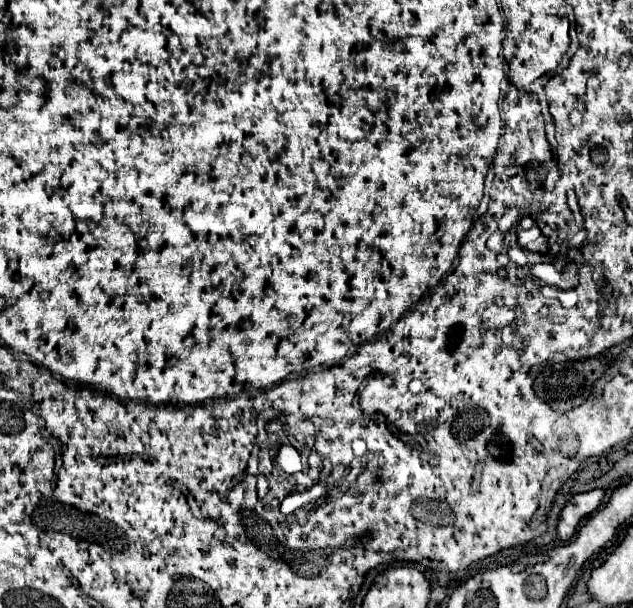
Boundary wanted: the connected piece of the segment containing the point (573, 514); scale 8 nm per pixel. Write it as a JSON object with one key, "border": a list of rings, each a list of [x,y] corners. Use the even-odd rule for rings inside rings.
{"border":[[[604,489],[572,495],[558,517],[558,525],[556,525],[558,539],[568,541],[576,533],[576,527],[580,525],[580,521],[598,509],[602,497],[604,497]]]}

